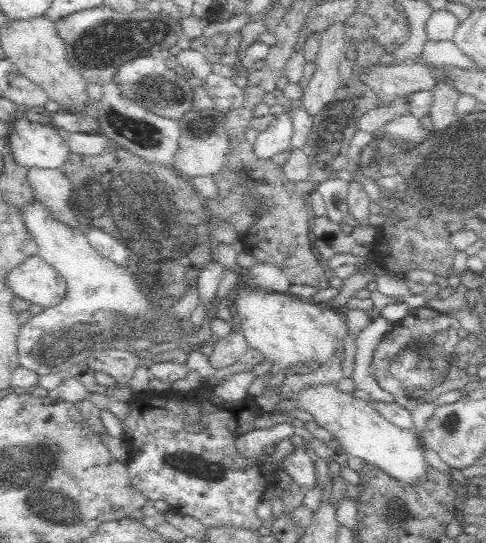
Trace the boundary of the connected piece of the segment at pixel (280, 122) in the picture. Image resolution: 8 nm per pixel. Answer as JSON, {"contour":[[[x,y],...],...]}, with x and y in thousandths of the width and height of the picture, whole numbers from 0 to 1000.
{"contour":[[[586,204],[562,212],[541,243],[531,245],[523,262],[523,280],[541,293],[556,293],[568,284],[601,271],[605,228],[597,212]]]}

